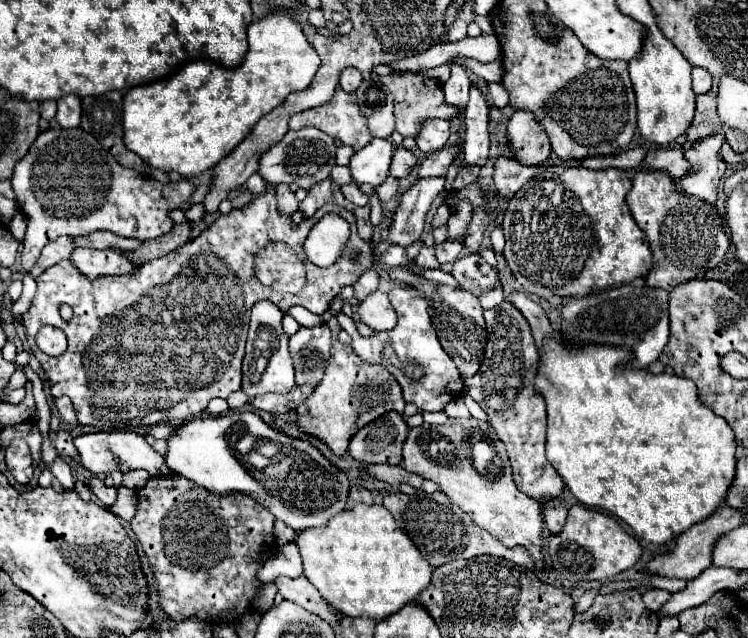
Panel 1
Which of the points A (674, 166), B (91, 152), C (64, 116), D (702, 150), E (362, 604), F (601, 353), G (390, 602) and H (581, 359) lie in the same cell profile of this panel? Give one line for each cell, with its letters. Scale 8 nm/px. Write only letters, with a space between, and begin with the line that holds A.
A
B
C
D
E G
F H

